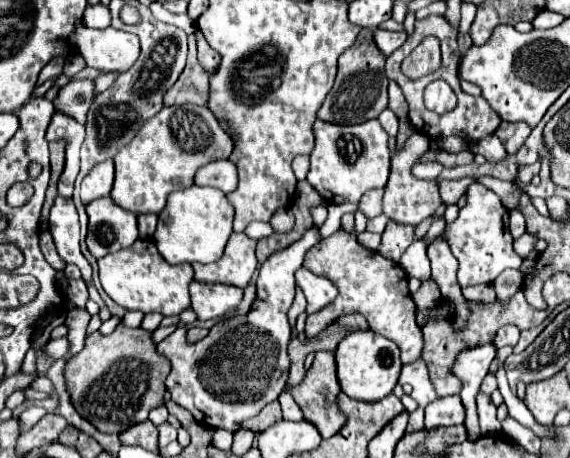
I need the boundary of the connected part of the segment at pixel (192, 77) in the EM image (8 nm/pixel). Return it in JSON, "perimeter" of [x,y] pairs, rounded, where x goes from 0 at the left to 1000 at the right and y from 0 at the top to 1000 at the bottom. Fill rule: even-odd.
{"perimeter":[[[342,72],[332,76],[332,124],[328,142],[311,172],[311,181],[289,203],[289,234],[300,229],[363,229],[367,221],[367,164],[346,138],[346,94]]]}

